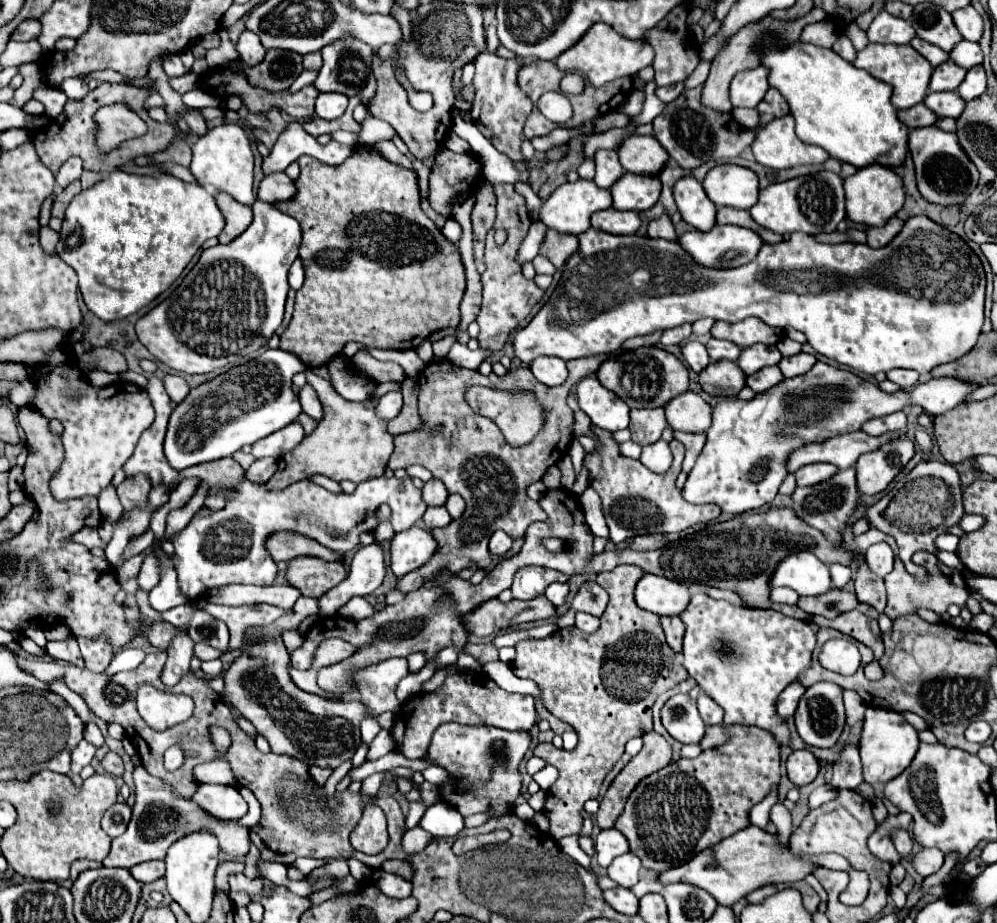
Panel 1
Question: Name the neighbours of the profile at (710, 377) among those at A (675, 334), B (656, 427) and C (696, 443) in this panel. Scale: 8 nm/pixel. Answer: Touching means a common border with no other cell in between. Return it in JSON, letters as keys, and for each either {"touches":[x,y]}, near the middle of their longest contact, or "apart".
{"A":"apart","B":"apart","C":"apart"}

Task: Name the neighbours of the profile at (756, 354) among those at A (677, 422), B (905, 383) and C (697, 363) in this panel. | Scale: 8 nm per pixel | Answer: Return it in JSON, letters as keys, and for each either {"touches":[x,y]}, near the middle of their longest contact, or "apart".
{"A":"apart","B":"apart","C":"apart"}

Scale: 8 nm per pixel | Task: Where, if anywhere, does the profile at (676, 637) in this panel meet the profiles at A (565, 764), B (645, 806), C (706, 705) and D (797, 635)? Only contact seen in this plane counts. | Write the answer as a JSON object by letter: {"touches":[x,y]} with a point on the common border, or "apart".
{"A":{"touches":[665,638]},"B":"apart","C":"apart","D":{"touches":[684,633]}}

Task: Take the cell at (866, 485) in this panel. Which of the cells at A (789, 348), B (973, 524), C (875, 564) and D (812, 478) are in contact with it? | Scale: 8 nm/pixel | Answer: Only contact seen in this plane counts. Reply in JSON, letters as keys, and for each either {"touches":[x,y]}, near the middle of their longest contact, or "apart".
{"A":"apart","B":"apart","C":"apart","D":"apart"}

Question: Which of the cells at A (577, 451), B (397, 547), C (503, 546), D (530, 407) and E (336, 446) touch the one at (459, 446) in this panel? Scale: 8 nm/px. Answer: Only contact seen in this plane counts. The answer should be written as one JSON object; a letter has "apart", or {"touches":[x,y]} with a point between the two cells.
{"A":{"touches":[569,444]},"B":{"touches":[434,551]},"C":{"touches":[491,536]},"D":{"touches":[495,422]},"E":{"touches":[392,451]}}

